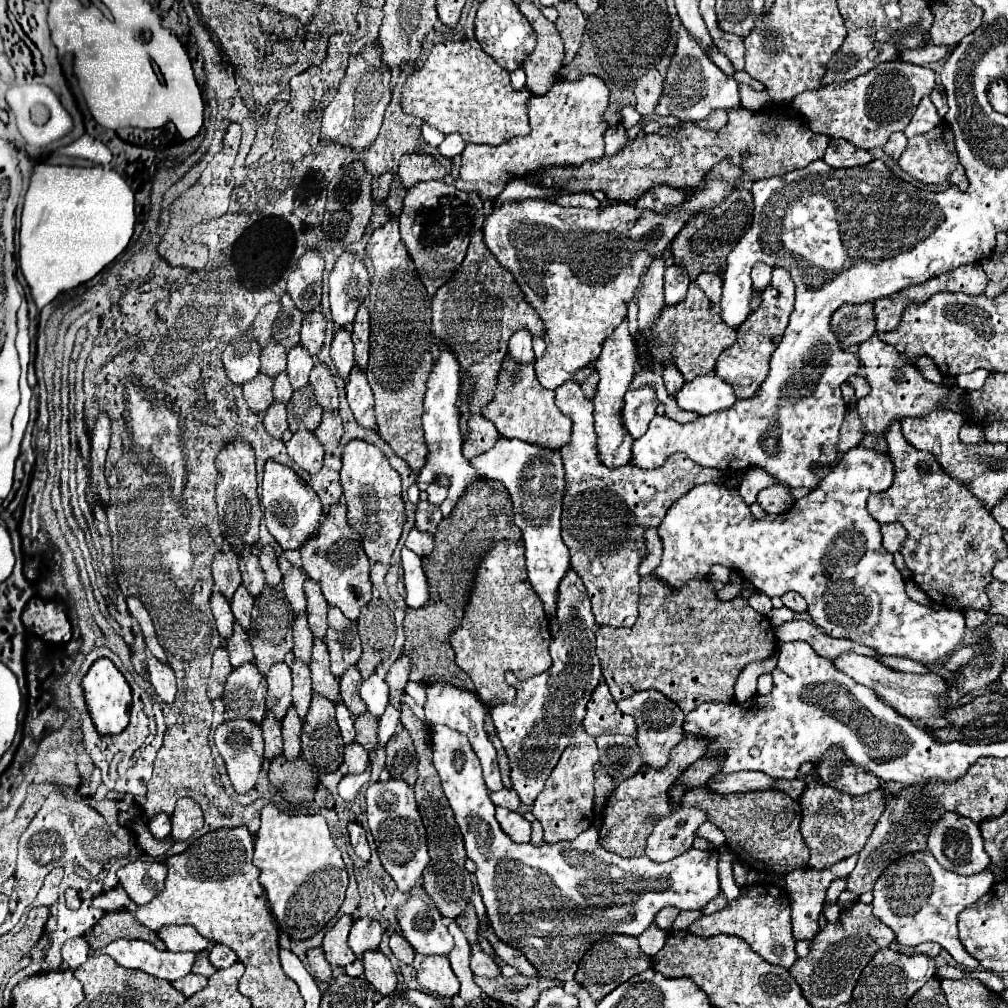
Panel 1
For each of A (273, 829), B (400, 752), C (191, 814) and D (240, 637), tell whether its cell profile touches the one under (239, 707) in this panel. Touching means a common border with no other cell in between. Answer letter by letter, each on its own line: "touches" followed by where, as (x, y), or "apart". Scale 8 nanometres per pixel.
A: apart
B: apart
C: apart
D: touches (244, 663)

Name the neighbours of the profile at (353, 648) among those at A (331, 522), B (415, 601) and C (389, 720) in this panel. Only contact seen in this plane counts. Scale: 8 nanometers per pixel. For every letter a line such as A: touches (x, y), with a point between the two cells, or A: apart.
A: touches (342, 613)
B: apart
C: apart

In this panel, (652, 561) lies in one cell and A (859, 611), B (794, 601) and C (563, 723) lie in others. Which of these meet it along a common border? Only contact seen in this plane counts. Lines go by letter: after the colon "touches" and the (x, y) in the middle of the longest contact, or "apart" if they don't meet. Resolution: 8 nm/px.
A: touches (662, 550)
B: apart
C: apart

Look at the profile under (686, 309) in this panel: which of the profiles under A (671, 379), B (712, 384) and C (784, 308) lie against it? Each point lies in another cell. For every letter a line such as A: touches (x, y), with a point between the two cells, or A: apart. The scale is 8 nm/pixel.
A: touches (677, 368)
B: touches (699, 375)
C: touches (725, 349)

